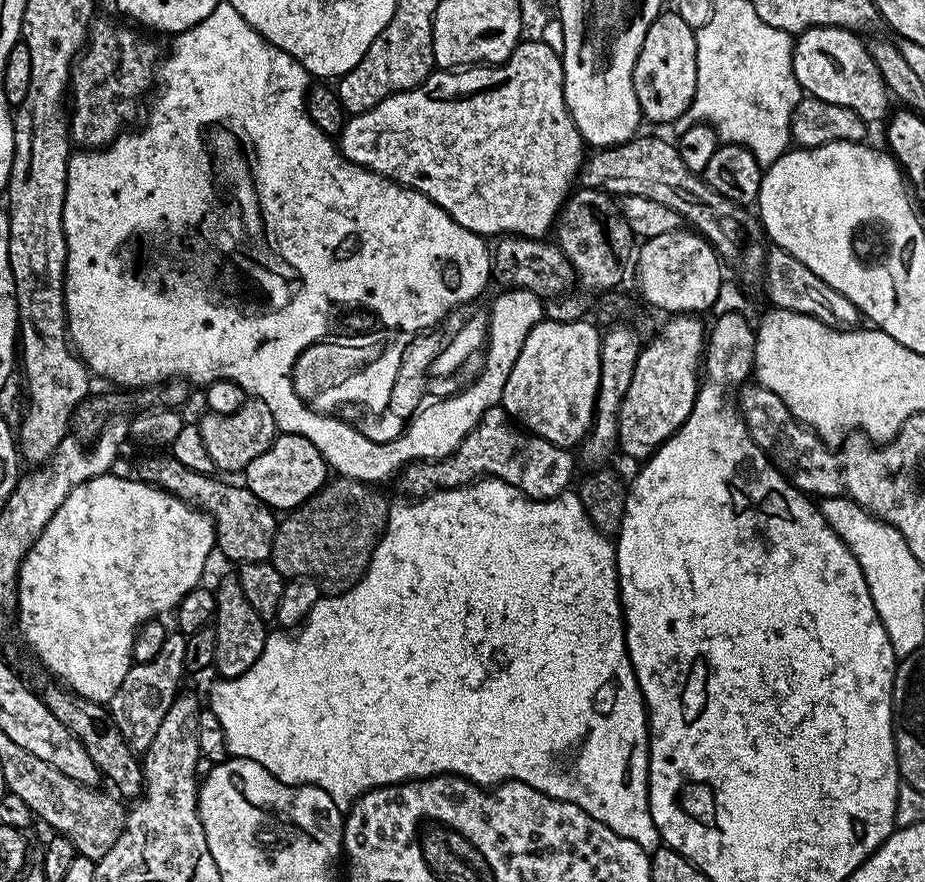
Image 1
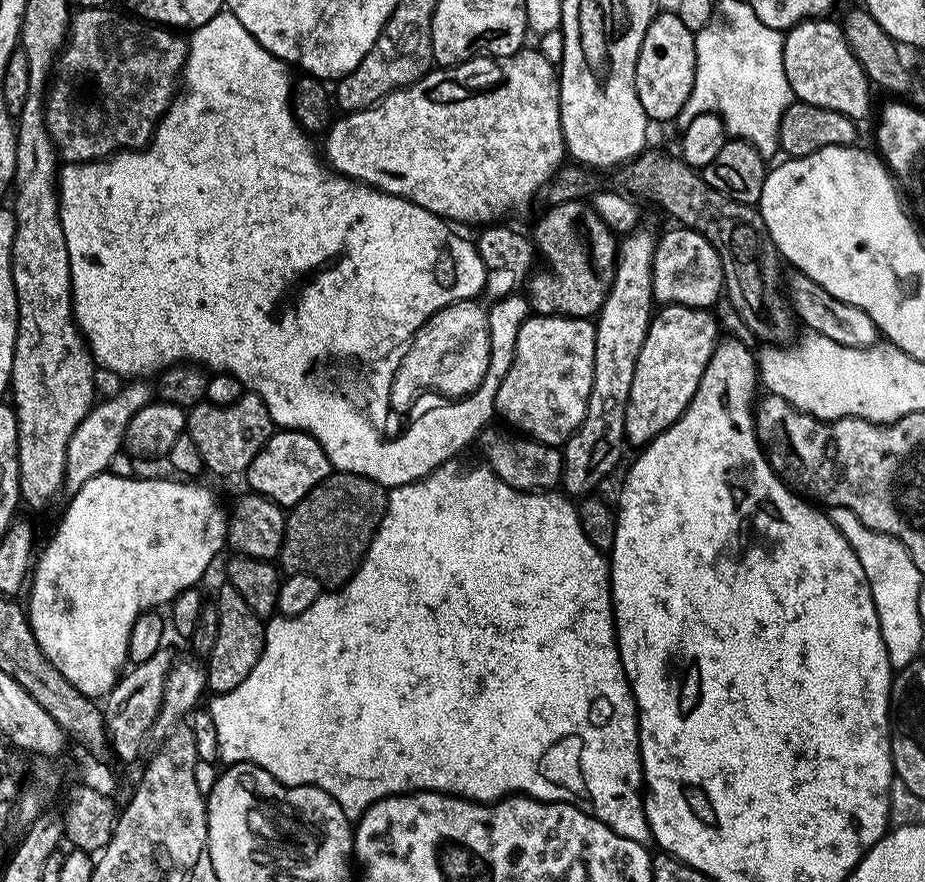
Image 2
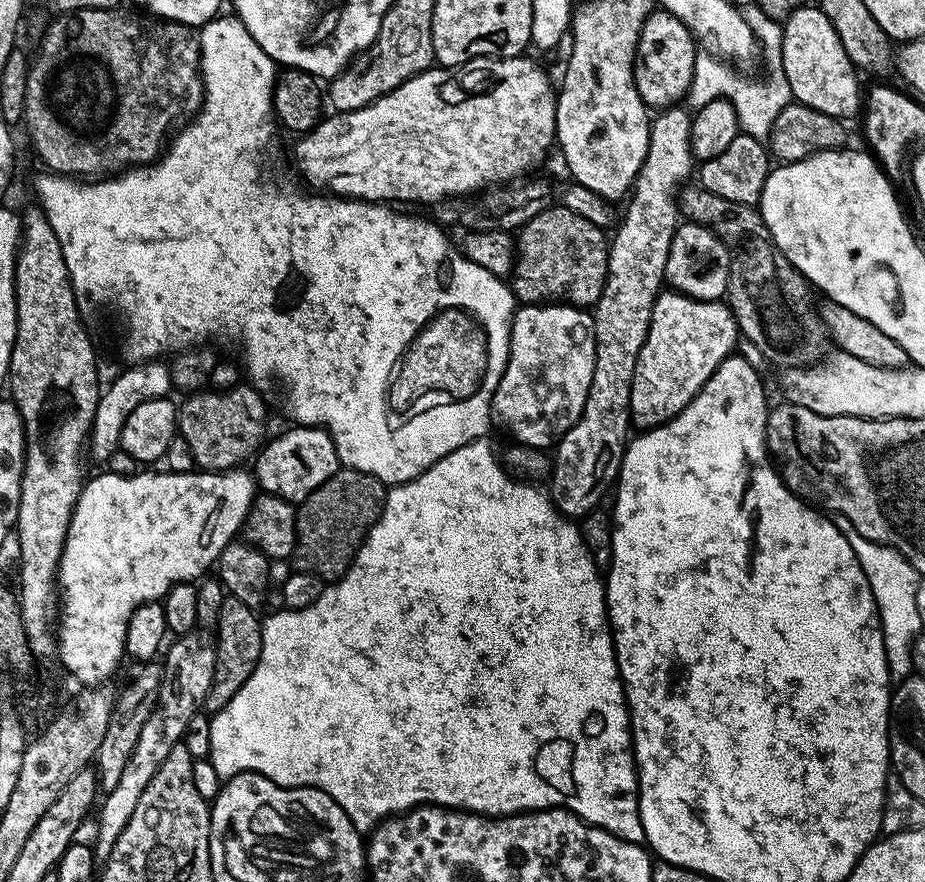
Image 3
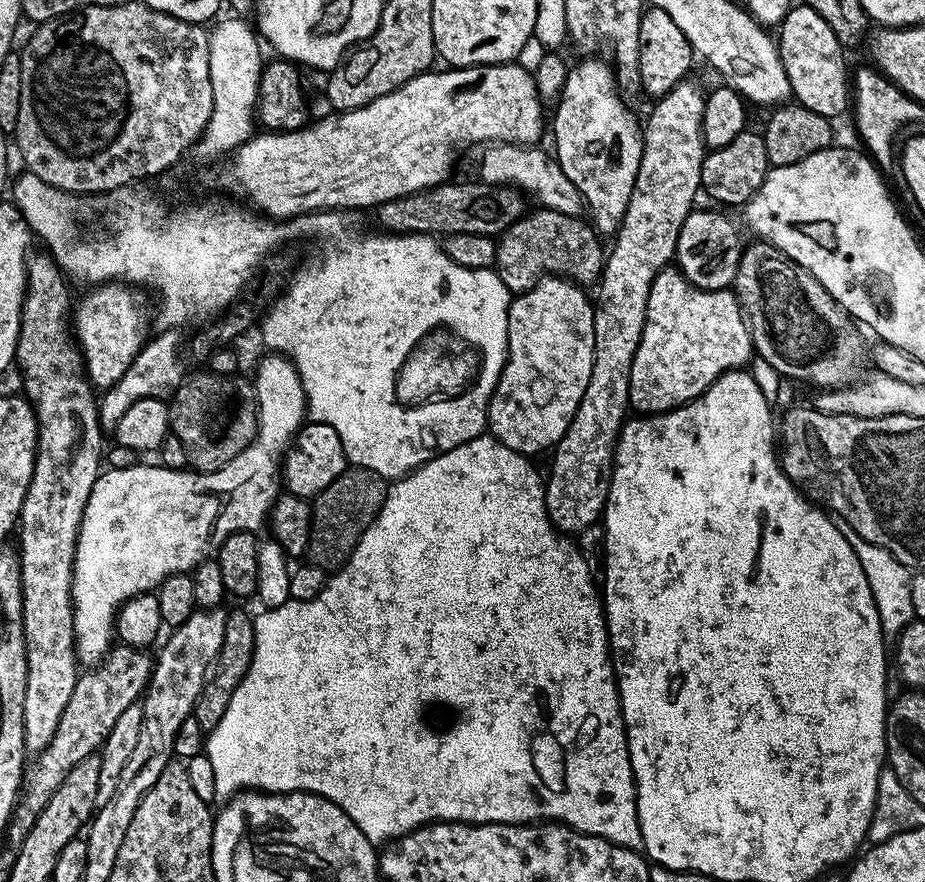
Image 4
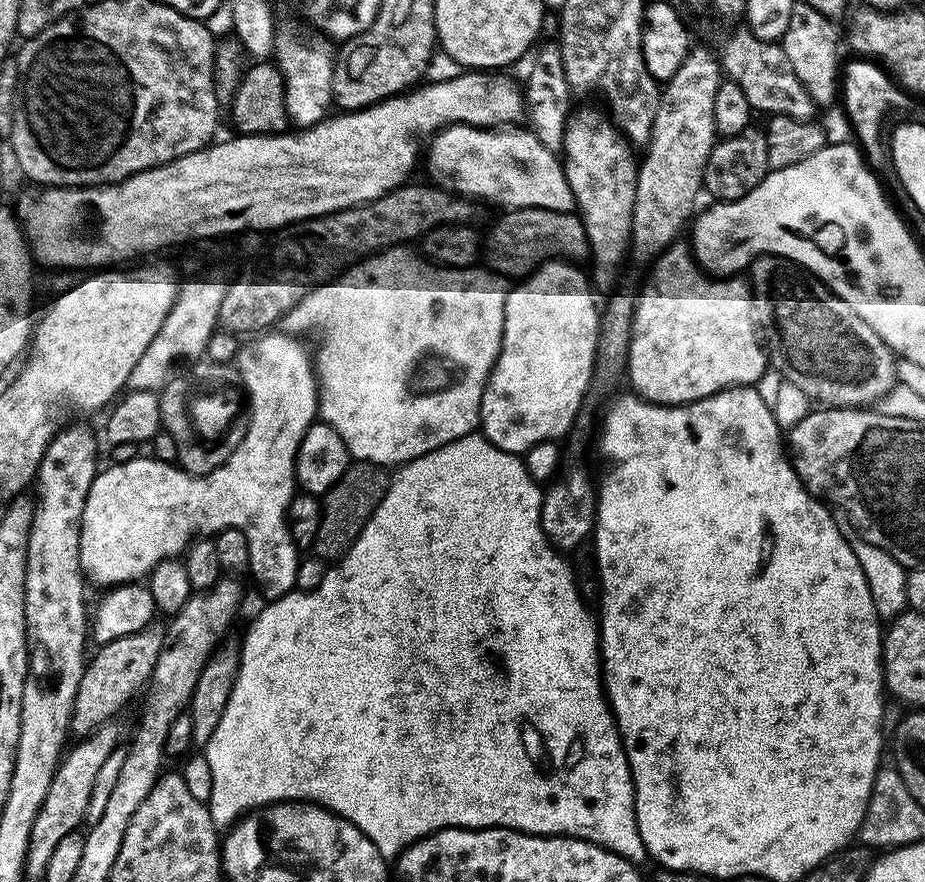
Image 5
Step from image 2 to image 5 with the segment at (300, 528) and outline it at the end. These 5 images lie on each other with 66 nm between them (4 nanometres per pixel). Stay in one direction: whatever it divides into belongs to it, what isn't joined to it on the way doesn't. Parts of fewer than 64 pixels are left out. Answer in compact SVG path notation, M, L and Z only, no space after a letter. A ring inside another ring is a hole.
M357 463L349 467L343 478L330 491L323 493L318 534L311 547L317 557L325 562L338 562L351 550L362 534L366 522L380 504L380 499L386 494L390 476L384 472L387 471L379 464Z

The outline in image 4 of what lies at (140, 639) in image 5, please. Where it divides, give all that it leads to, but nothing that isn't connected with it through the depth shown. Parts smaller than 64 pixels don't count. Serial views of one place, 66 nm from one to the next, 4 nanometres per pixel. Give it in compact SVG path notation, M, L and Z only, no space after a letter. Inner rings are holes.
M120 644L113 647L99 664L77 675L74 694L70 694L70 702L66 702L66 710L62 710L62 718L58 718L58 730L54 730L54 738L50 738L48 745L29 759L24 769L20 799L6 825L12 846L20 845L26 834L30 834L38 814L42 814L46 802L54 798L54 790L66 782L66 774L70 774L70 770L74 770L82 758L99 753L104 746L104 739L110 730L114 730L114 722L118 722L122 710L133 707L141 699L152 676L153 663L151 651Z

